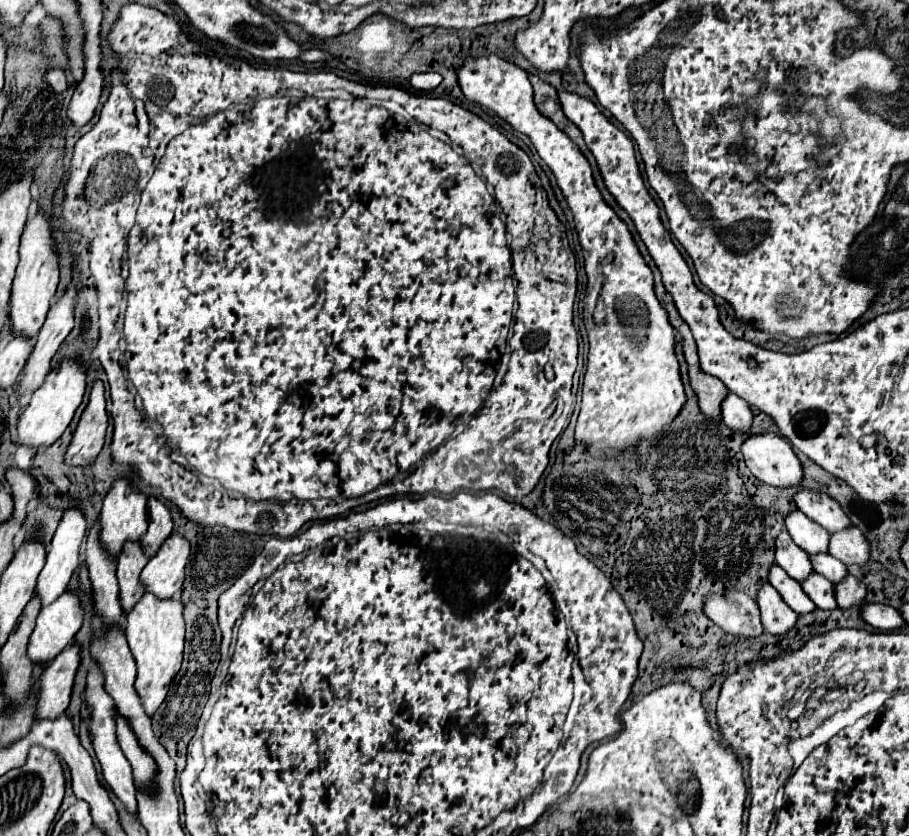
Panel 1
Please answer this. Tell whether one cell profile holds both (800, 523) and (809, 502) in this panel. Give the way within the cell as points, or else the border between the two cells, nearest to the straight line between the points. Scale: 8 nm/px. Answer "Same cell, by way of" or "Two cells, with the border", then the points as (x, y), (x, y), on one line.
Two cells, with the border (797, 509), (806, 514), (810, 520), (814, 520), (814, 522), (823, 526), (831, 535)

